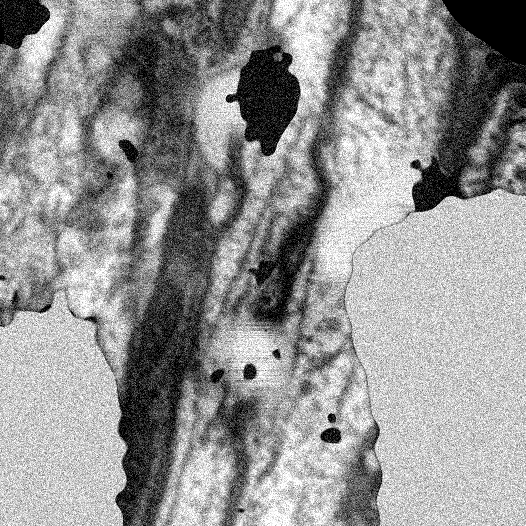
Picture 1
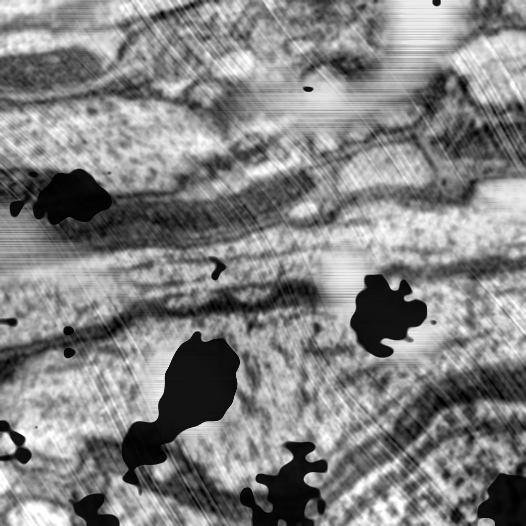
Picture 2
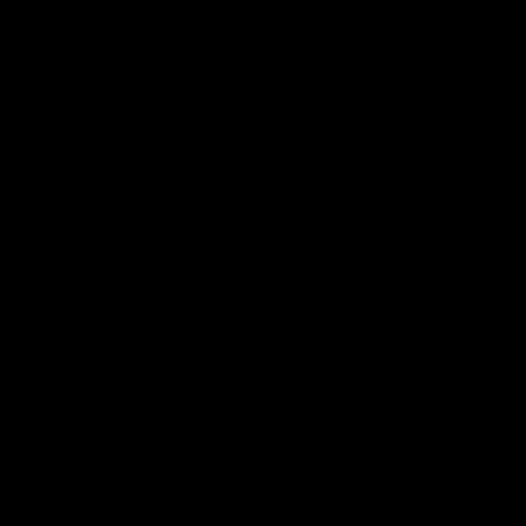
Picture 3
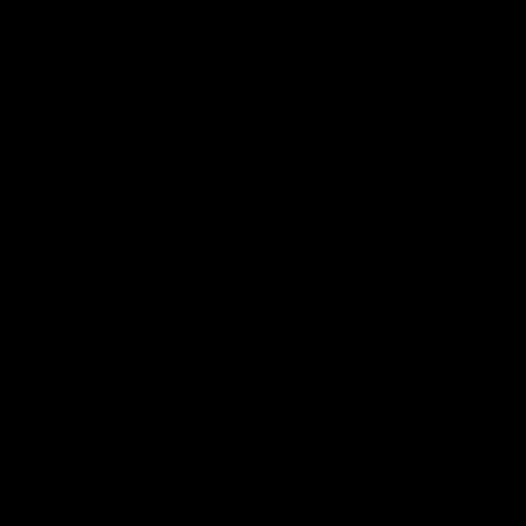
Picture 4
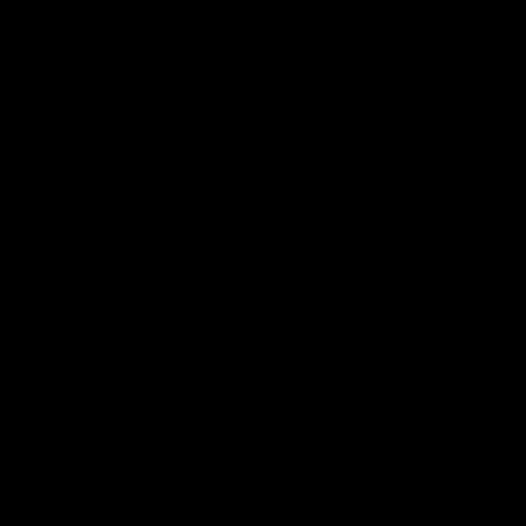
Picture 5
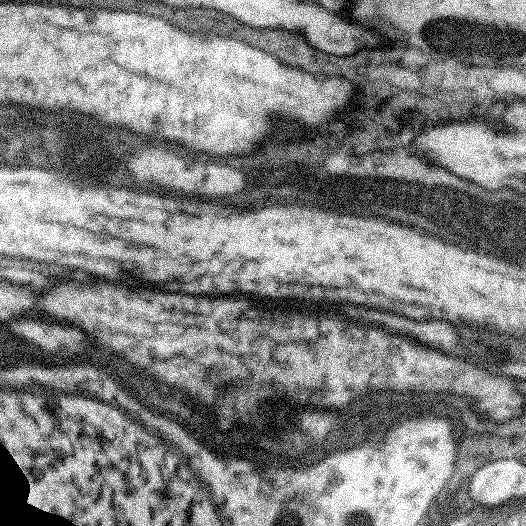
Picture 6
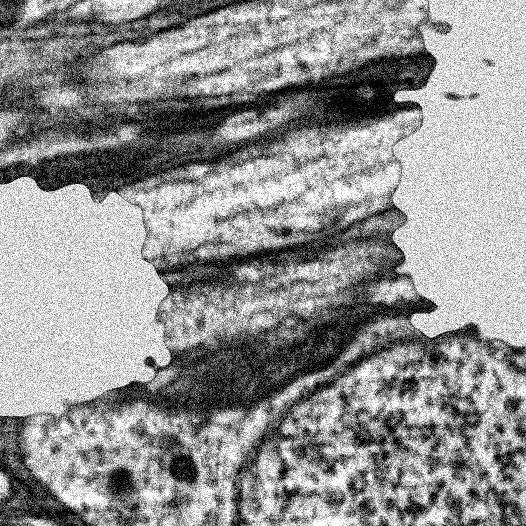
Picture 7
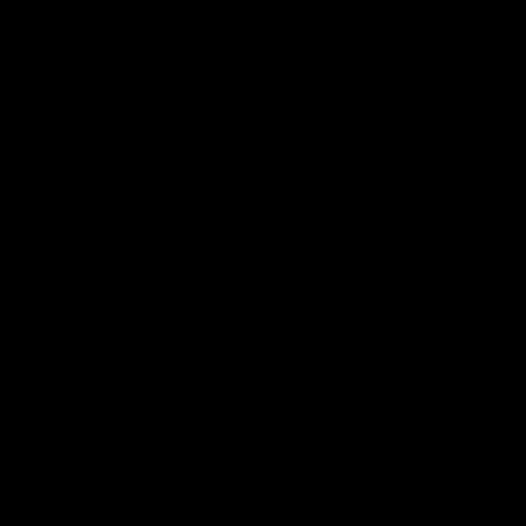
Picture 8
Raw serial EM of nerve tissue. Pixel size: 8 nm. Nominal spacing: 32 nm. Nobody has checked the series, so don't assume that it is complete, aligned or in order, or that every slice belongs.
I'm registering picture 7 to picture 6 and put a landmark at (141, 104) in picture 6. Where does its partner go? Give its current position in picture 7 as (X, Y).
(318, 56)

